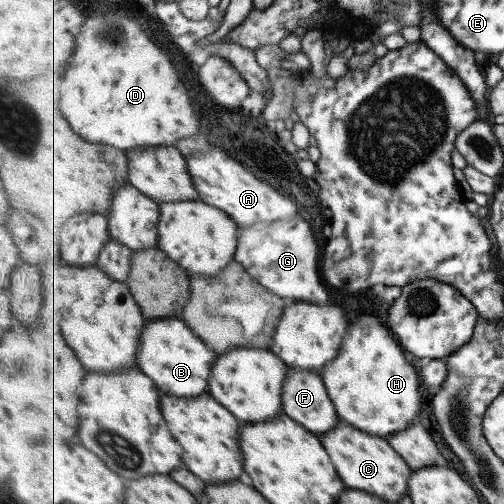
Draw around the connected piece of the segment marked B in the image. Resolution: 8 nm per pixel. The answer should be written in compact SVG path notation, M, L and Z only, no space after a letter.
M149 318L139 344L137 364L153 378L162 394L197 398L210 392L211 368L217 356L217 350L197 336L183 318Z

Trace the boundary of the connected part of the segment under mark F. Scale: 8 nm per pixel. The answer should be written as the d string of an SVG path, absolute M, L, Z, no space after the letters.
M290 365L287 366L287 380L283 386L283 408L292 420L298 421L319 438L333 431L340 424L340 416L337 416L335 403L329 396L322 376Z

